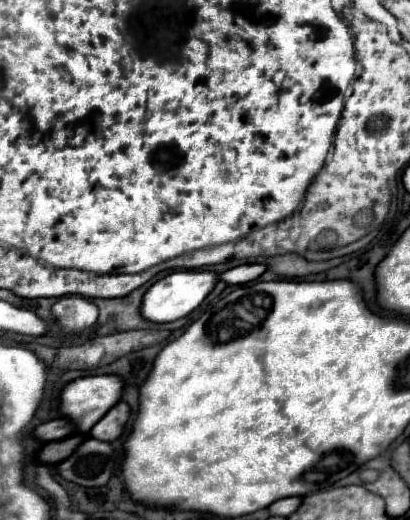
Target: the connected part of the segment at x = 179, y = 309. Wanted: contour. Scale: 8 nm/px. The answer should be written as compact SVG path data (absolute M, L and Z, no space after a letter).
M178 271L178 273L170 273L164 279L156 281L148 293L144 295L142 301L142 315L150 321L156 323L168 323L168 321L176 321L186 317L188 313L192 313L206 297L208 293L214 289L214 285L218 283L218 275L212 271Z

